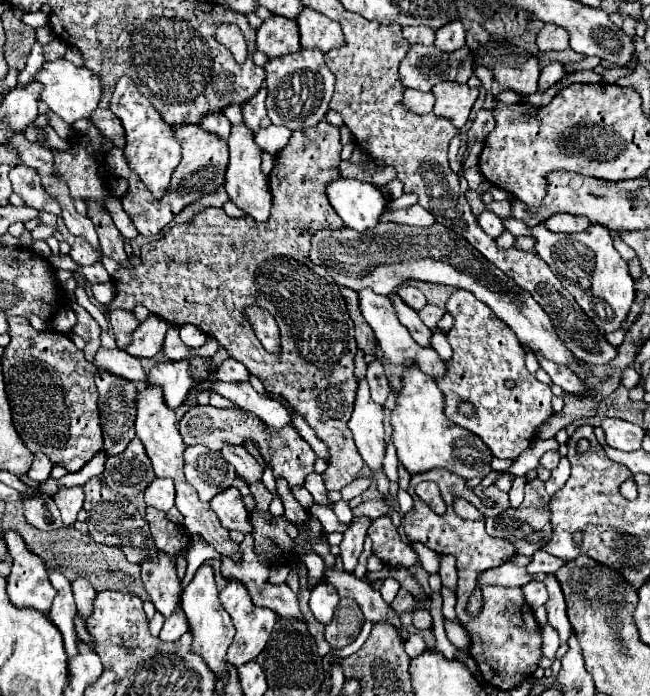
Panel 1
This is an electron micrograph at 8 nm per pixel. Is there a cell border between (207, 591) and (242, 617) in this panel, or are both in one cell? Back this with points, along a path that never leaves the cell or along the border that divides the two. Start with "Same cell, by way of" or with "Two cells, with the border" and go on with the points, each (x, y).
Two cells, with the border (220, 591), (219, 600), (223, 608), (231, 616), (236, 630), (235, 637), (232, 644), (228, 647), (225, 656), (226, 663)

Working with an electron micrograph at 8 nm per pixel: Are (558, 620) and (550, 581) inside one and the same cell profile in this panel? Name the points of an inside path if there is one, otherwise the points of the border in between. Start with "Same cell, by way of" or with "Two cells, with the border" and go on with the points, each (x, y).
Same cell, by way of (554, 617)

